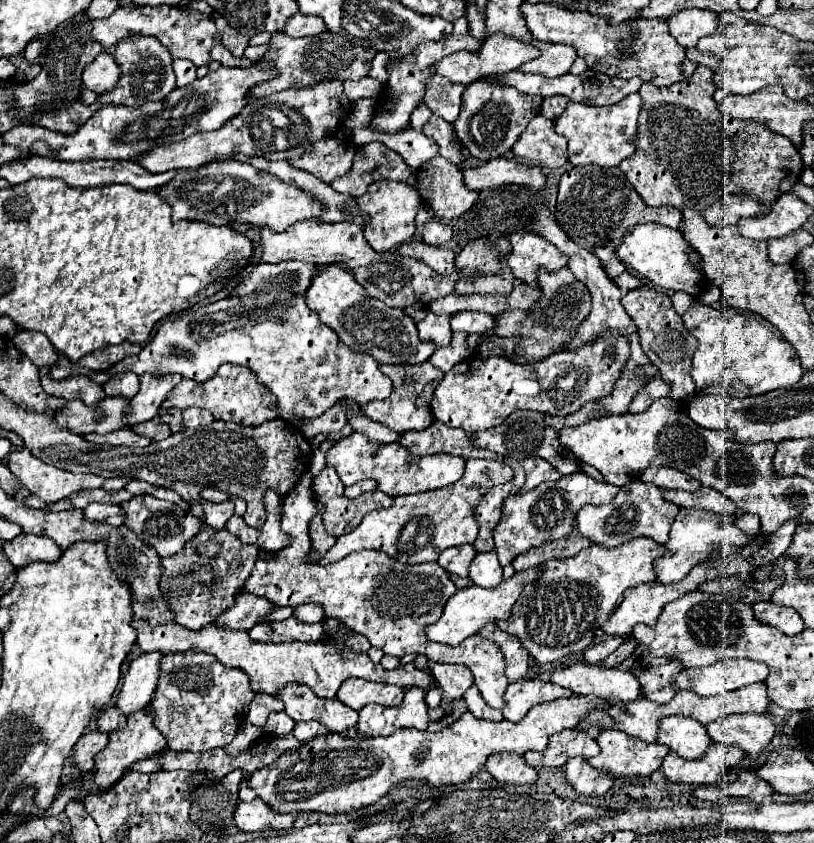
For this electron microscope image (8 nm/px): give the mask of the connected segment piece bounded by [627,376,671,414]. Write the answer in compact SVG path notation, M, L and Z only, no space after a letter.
M655 376L653 380L649 380L649 382L641 388L641 392L637 392L637 396L633 396L633 402L629 404L629 410L627 410L627 412L629 412L629 414L639 414L639 412L643 412L645 408L649 408L653 400L665 398L665 396L671 396L671 386L669 386L669 382L667 382L665 378Z

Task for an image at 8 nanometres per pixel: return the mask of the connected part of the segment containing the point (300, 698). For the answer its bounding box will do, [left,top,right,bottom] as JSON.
[281,684,357,732]

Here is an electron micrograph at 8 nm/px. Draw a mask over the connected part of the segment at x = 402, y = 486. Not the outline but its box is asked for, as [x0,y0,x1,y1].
[327,432,465,498]

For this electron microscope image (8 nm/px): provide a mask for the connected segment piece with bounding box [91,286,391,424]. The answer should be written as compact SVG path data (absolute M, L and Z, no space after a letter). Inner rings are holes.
M275 286L271 292L251 292L243 298L231 296L219 302L213 302L205 308L197 308L191 314L177 314L175 320L167 318L161 322L155 338L145 344L145 348L137 356L129 356L115 364L107 372L91 374L97 384L105 384L113 374L133 372L137 376L151 372L151 374L181 374L185 378L193 378L197 382L207 380L217 372L223 364L239 364L247 366L257 372L261 384L269 388L279 400L279 418L287 422L297 422L297 418L317 418L325 410L329 410L339 398L351 398L357 404L365 406L375 400L385 400L391 394L391 380L379 370L379 364L369 354L353 352L345 346L339 336L319 320L319 316L307 308L303 296L293 296L293 292L285 292L285 286ZM175 348L185 348L191 352L191 358L177 356Z

